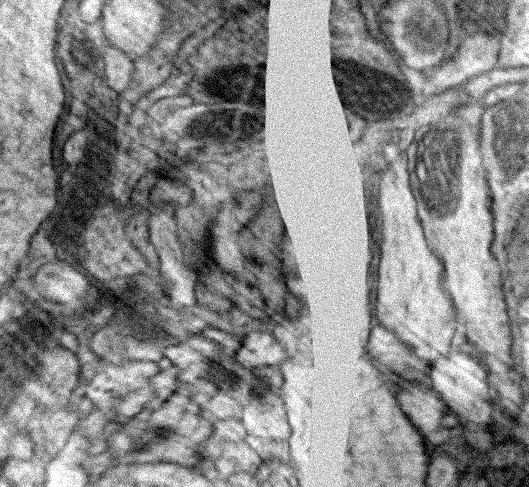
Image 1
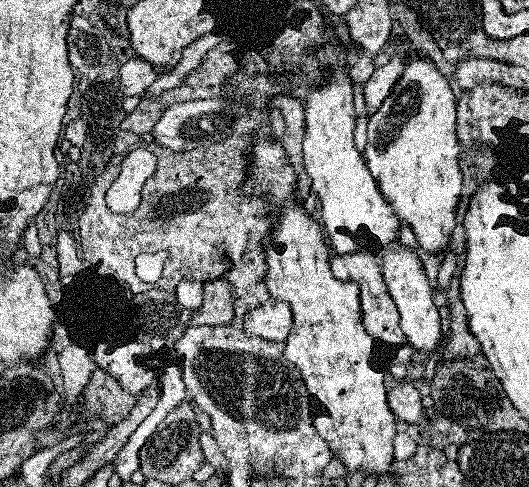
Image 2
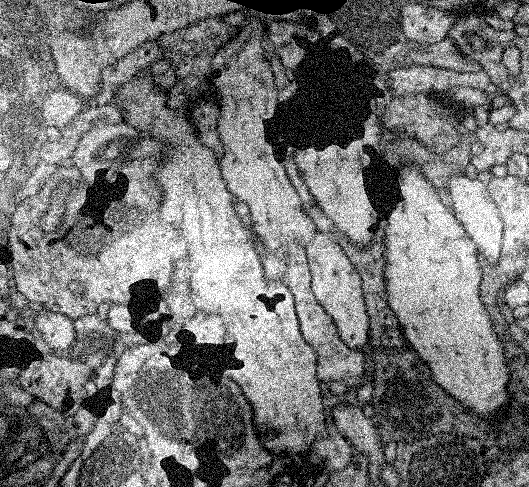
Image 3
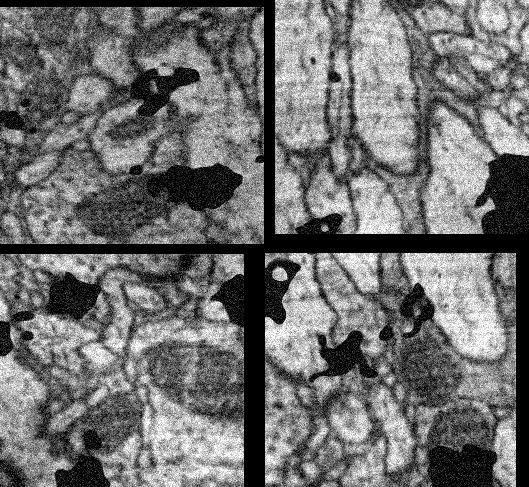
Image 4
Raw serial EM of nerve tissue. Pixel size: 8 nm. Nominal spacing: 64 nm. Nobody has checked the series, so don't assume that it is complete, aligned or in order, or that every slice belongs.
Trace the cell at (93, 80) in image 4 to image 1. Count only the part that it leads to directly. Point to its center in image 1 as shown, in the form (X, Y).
(120, 66)

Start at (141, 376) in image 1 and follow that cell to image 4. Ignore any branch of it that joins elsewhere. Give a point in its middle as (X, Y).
(51, 338)

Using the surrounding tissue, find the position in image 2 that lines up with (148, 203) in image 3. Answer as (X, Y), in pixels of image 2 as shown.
(221, 184)

